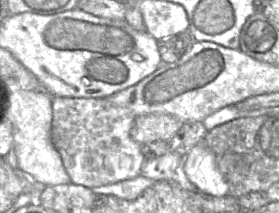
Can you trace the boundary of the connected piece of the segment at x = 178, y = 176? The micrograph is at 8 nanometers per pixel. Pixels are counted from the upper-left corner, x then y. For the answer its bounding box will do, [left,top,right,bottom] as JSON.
[141,151,199,192]

